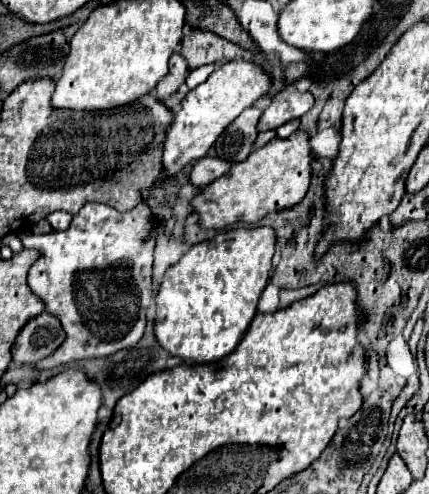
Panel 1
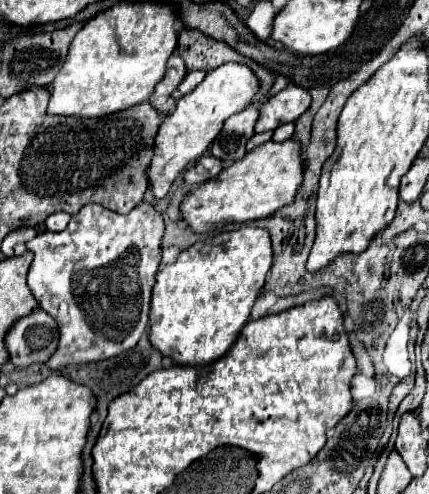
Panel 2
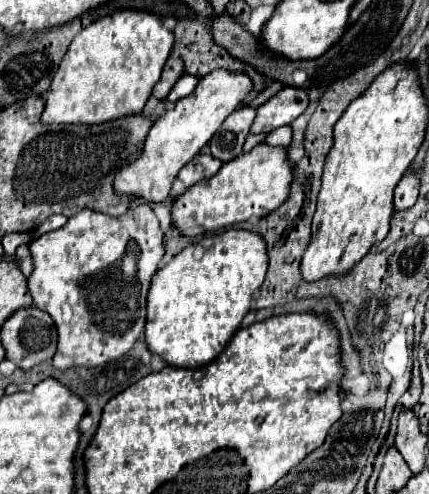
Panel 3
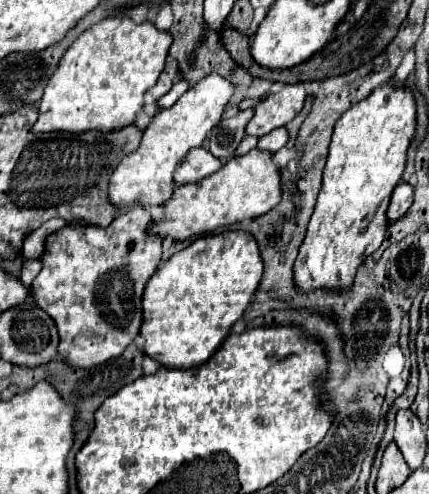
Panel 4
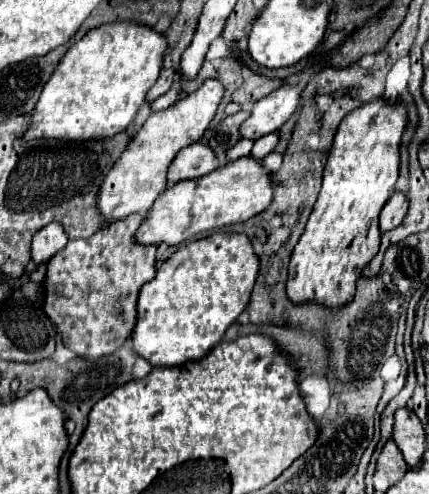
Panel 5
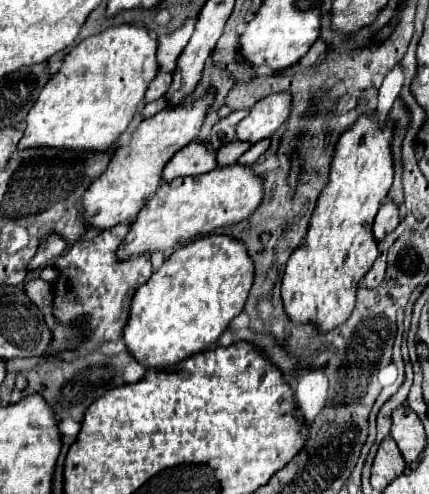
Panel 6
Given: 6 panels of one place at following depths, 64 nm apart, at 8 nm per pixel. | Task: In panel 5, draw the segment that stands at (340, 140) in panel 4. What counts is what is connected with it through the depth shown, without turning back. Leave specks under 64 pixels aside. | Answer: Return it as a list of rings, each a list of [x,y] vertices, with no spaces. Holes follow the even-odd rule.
[[[384,96],[372,100],[372,104],[362,104],[360,108],[356,108],[356,112],[350,112],[350,116],[344,116],[344,120],[340,122],[324,168],[324,182],[318,200],[308,218],[302,238],[298,240],[292,252],[286,284],[290,300],[294,302],[318,300],[330,308],[340,308],[352,300],[358,276],[380,248],[382,238],[380,212],[388,198],[394,194],[394,184],[400,174],[400,144],[406,126],[408,126],[406,104],[398,100],[388,100]]]

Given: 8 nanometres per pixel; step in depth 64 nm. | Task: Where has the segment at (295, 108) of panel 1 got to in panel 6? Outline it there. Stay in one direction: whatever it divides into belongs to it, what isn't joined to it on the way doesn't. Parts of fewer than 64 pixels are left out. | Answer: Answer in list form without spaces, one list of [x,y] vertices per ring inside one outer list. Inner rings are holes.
[[[274,92],[262,100],[258,100],[250,114],[236,126],[238,140],[258,142],[262,138],[270,138],[290,116],[292,94],[290,92]]]

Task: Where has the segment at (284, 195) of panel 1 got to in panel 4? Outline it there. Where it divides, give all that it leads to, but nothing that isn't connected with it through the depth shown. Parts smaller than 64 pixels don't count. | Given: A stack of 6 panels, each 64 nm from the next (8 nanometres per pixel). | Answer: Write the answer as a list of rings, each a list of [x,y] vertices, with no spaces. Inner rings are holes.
[[[252,148],[244,156],[234,156],[218,172],[202,178],[194,184],[184,184],[174,190],[174,196],[164,204],[166,214],[162,220],[152,224],[152,232],[160,236],[172,236],[174,240],[188,240],[204,232],[218,230],[242,222],[246,218],[258,218],[282,200],[282,178],[280,168],[272,160],[272,152]]]

